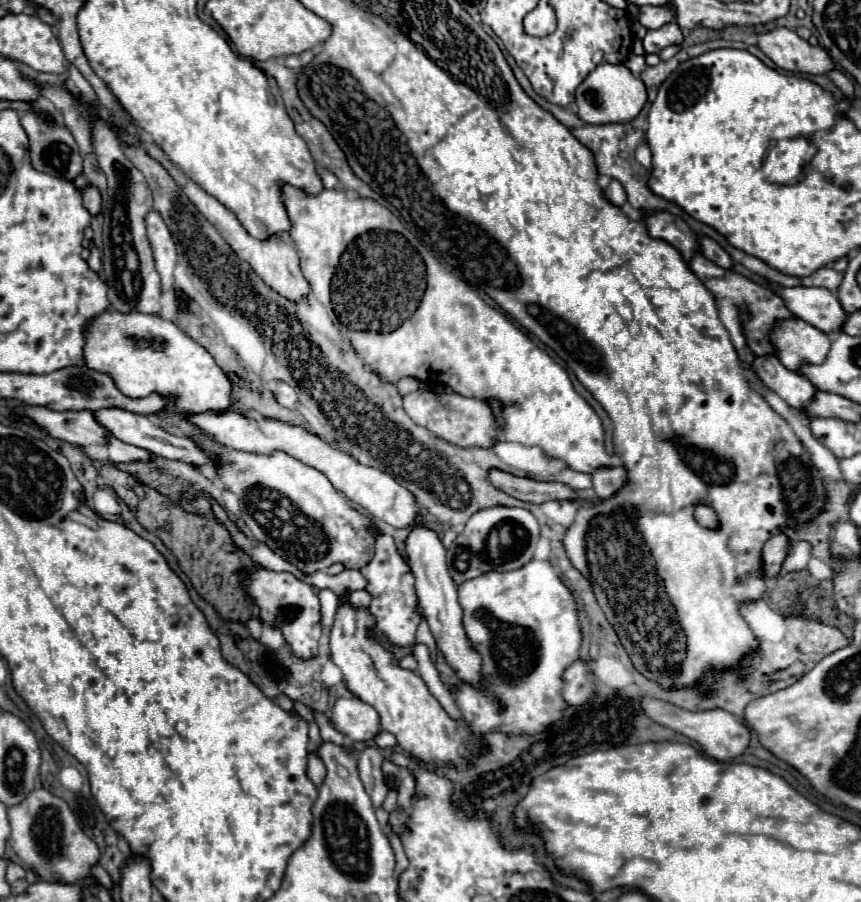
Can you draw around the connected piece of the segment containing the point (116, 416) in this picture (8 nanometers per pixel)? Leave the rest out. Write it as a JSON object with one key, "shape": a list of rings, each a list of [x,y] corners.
{"shape":[[[101,408],[93,412],[95,422],[103,428],[107,428],[115,438],[119,438],[125,444],[133,444],[139,448],[145,448],[147,452],[155,454],[155,456],[163,456],[169,460],[183,460],[189,464],[199,464],[199,462],[207,462],[211,464],[211,454],[207,454],[207,450],[203,450],[201,446],[197,446],[195,442],[191,442],[189,438],[183,438],[181,434],[171,434],[167,430],[163,430],[159,424],[155,424],[151,418],[129,412],[125,408]]]}

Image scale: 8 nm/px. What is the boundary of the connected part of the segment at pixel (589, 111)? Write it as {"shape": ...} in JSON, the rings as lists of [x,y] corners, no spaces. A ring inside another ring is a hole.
{"shape":[[[599,64],[575,90],[577,116],[587,124],[625,124],[639,116],[647,102],[647,90],[639,76],[625,64]]]}

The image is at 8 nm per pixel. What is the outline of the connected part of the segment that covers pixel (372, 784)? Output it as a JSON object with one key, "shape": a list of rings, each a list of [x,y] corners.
{"shape":[[[365,746],[359,754],[359,778],[373,800],[373,806],[381,806],[387,796],[387,784],[383,782],[383,756],[377,746]]]}

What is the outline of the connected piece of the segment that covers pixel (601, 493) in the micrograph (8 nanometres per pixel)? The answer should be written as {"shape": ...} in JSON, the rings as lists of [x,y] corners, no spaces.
{"shape":[[[601,466],[593,472],[593,490],[597,492],[599,498],[609,498],[611,494],[615,494],[615,490],[619,490],[623,486],[623,482],[627,482],[627,474],[623,466]]]}

